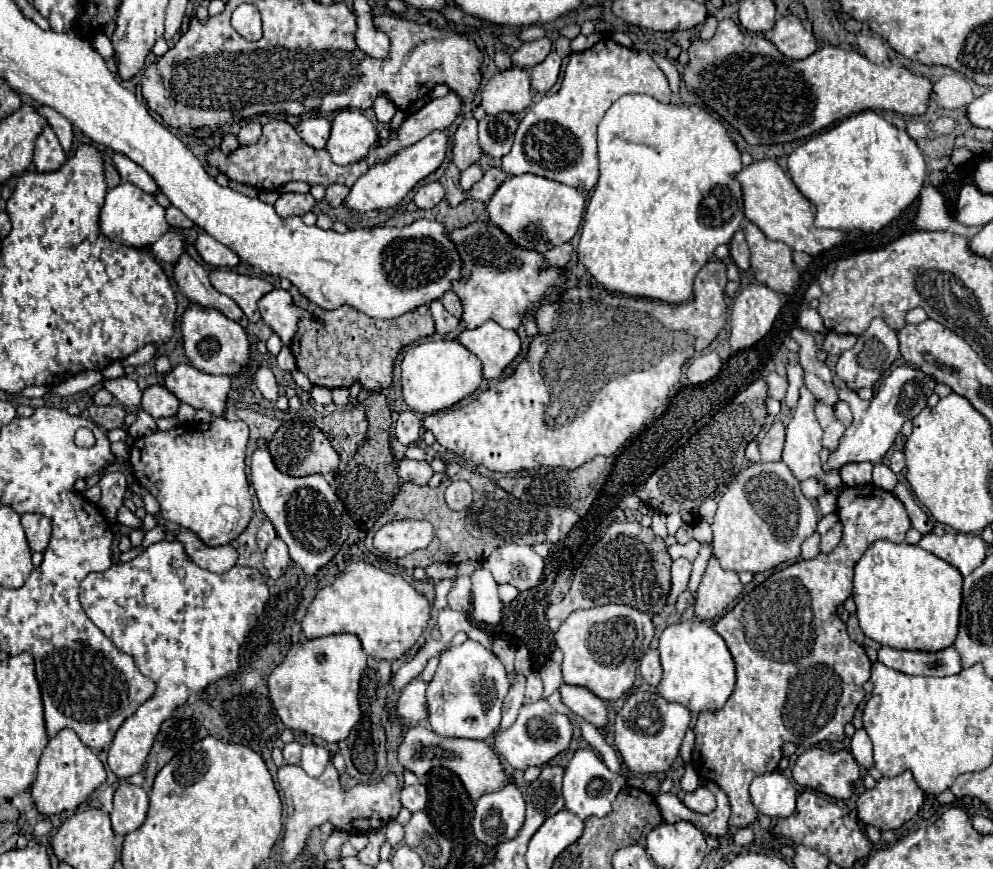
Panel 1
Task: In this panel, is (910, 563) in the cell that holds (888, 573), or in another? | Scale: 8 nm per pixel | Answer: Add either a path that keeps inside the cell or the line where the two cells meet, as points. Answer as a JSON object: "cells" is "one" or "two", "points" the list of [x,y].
{"cells":"one","points":[[901,570]]}

